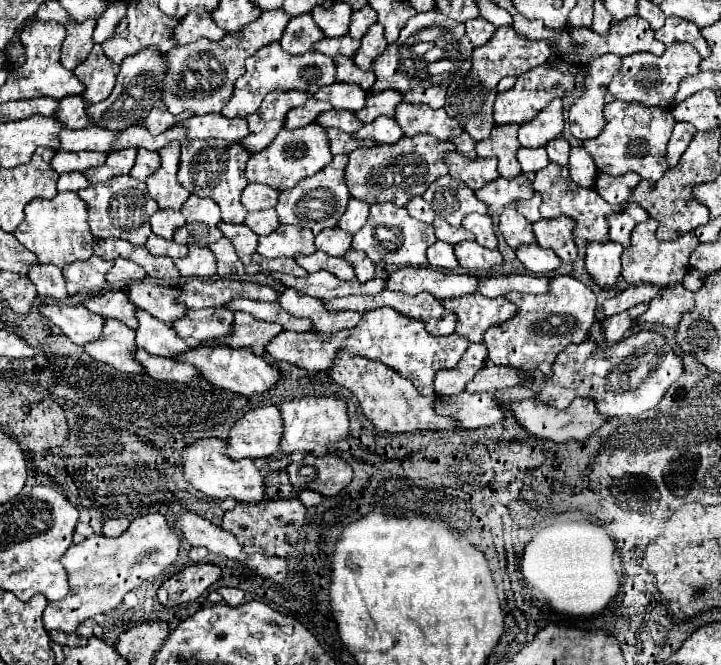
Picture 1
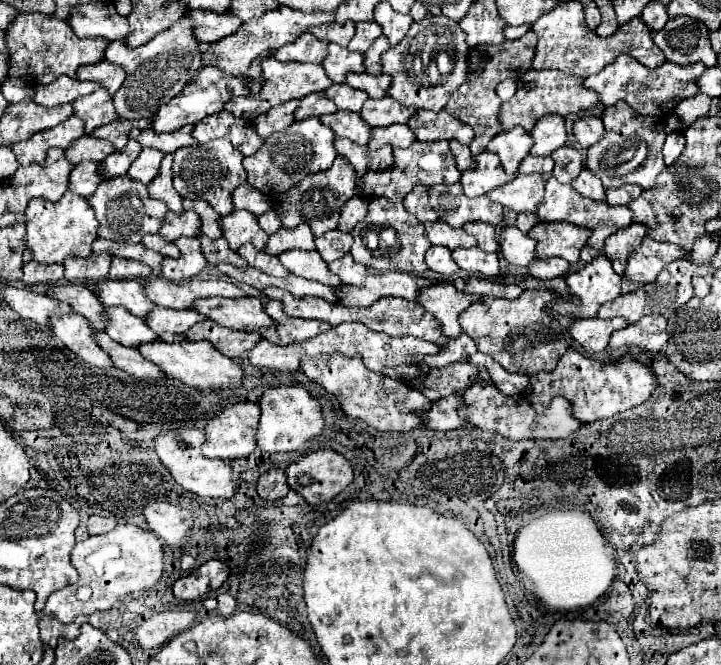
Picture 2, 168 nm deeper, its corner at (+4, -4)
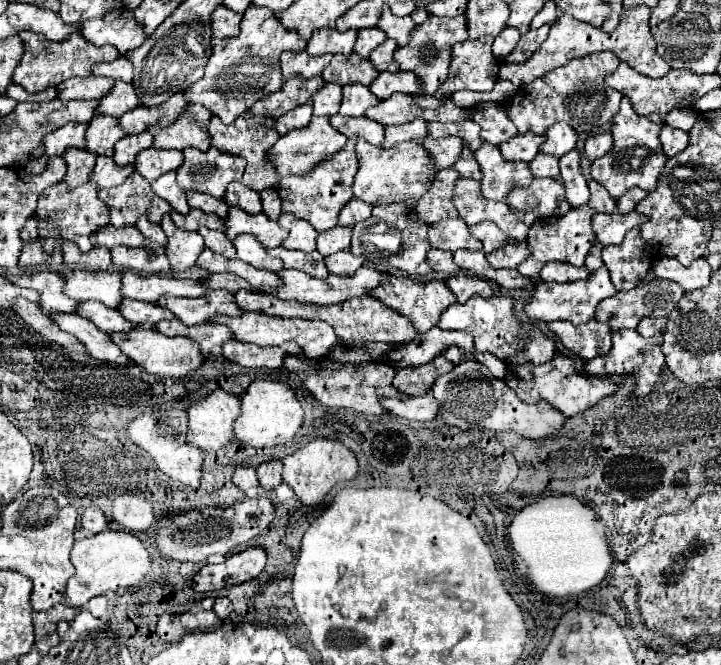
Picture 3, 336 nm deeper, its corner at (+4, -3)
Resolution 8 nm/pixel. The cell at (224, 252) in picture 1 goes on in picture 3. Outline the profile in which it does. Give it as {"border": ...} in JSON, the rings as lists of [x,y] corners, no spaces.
{"border":[[[198,228],[198,234],[204,238],[206,246],[224,258],[236,258],[236,248],[228,240],[228,236],[220,230],[210,230],[210,228]]]}

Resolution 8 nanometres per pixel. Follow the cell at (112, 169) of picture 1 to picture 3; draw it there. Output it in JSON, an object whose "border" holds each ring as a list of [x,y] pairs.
{"border":[[[142,132],[142,134],[136,134],[136,136],[124,136],[116,148],[114,148],[114,160],[116,164],[132,164],[136,154],[144,148],[150,148],[154,142],[154,136],[150,132]]]}

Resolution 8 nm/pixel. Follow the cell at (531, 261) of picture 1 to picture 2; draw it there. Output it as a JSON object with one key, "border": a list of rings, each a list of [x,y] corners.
{"border":[[[536,257],[528,265],[528,275],[536,277],[536,279],[554,279],[554,277],[562,277],[568,271],[568,267],[570,267],[570,263],[566,259],[552,257],[552,259],[542,261]]]}

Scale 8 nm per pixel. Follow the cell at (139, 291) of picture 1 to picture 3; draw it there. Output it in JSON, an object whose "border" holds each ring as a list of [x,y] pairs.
{"border":[[[72,270],[64,274],[66,296],[86,302],[98,300],[110,308],[116,308],[122,300],[120,294],[120,274],[118,272],[88,272],[88,270]]]}

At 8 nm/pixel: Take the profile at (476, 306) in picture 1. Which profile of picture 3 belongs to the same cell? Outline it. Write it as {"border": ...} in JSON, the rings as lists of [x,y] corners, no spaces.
{"border":[[[386,276],[386,280],[382,280],[382,284],[378,284],[378,288],[374,288],[374,292],[370,292],[372,298],[382,300],[382,304],[386,304],[388,308],[394,308],[398,314],[406,316],[410,320],[410,324],[414,324],[414,328],[418,328],[418,332],[426,332],[430,328],[434,328],[438,324],[440,314],[456,302],[456,296],[446,288],[446,284],[442,280],[430,280],[430,282],[420,282],[420,280],[412,280],[412,278],[398,278],[398,276]]]}

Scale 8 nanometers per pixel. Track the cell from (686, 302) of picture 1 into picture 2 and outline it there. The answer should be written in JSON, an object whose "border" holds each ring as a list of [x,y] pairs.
{"border":[[[646,315],[640,321],[628,325],[622,331],[614,331],[610,337],[610,349],[618,349],[624,345],[638,345],[646,351],[660,351],[668,341],[666,333],[666,317],[662,315]]]}

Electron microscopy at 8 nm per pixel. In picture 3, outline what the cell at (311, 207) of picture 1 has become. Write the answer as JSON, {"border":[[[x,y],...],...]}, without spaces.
{"border":[[[350,138],[346,146],[330,156],[330,160],[322,160],[318,168],[314,168],[308,176],[286,176],[278,184],[278,196],[282,200],[282,212],[292,214],[300,220],[310,222],[318,232],[326,232],[338,224],[338,212],[346,202],[354,198],[352,182],[358,172],[358,158],[354,152],[356,138]]]}

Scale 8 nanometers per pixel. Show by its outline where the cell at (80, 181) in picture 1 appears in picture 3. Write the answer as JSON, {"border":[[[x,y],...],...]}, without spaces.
{"border":[[[98,156],[90,180],[94,184],[98,184],[100,188],[110,188],[110,186],[122,184],[126,180],[126,176],[130,176],[130,172],[134,172],[134,164],[126,164],[126,168],[122,168],[118,164],[114,164],[112,158]]]}

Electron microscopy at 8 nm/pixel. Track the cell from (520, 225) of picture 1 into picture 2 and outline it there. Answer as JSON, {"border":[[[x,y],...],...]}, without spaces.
{"border":[[[504,225],[500,229],[500,249],[502,257],[518,267],[526,267],[534,259],[536,241],[522,233],[516,225]]]}

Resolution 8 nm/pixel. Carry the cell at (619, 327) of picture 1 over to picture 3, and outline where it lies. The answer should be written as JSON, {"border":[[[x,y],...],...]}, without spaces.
{"border":[[[590,320],[586,324],[574,326],[570,322],[550,322],[548,330],[578,358],[592,360],[596,356],[602,356],[612,346],[612,332],[606,324],[598,320]]]}

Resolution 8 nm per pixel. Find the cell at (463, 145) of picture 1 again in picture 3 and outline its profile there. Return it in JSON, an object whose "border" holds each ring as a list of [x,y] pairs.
{"border":[[[464,144],[464,150],[462,150],[462,156],[454,164],[454,168],[460,172],[462,178],[474,178],[474,180],[482,178],[482,172],[480,172],[480,166],[474,158],[474,152],[466,144]]]}

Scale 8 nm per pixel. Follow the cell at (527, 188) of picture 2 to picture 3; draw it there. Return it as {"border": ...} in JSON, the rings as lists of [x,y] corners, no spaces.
{"border":[[[534,178],[530,188],[514,188],[508,194],[508,206],[520,210],[520,212],[536,212],[538,216],[554,216],[554,208],[558,200],[564,196],[564,184],[556,178]]]}

